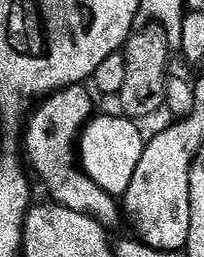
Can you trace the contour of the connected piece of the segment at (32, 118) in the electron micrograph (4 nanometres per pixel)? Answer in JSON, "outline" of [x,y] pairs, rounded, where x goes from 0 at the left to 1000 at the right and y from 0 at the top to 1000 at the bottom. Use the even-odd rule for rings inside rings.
{"outline":[[[417,327],[358,331],[284,362],[250,362],[142,444],[118,486],[127,595],[142,654],[167,654],[162,685],[225,716],[279,794],[363,821],[422,829],[471,848],[525,883],[554,883],[588,852],[583,770],[549,763],[510,728],[490,728],[387,642],[387,564],[402,506],[466,451],[461,393],[441,381],[446,350]],[[186,424],[186,428],[181,428]],[[147,607],[147,626],[142,611]],[[152,642],[152,646],[147,646]]]}

